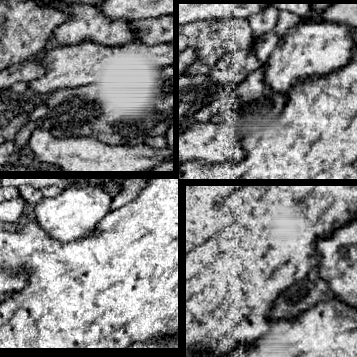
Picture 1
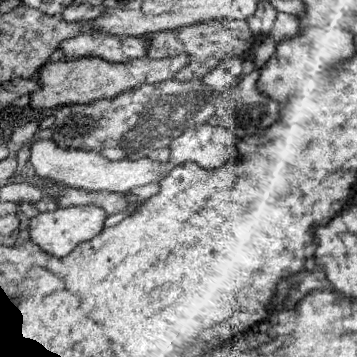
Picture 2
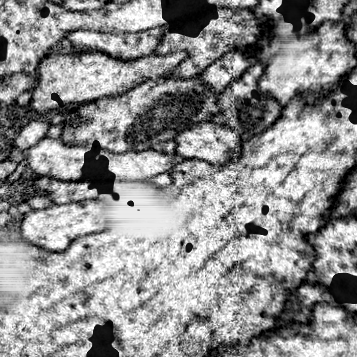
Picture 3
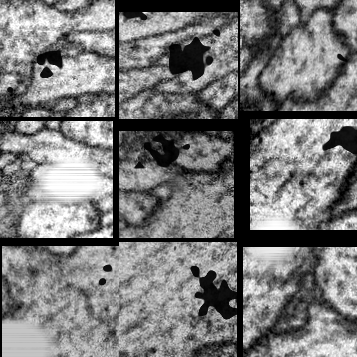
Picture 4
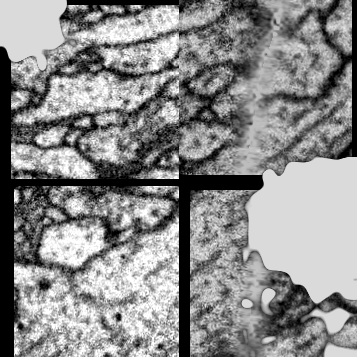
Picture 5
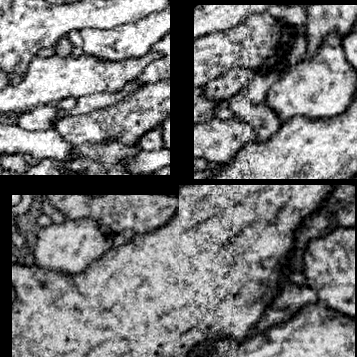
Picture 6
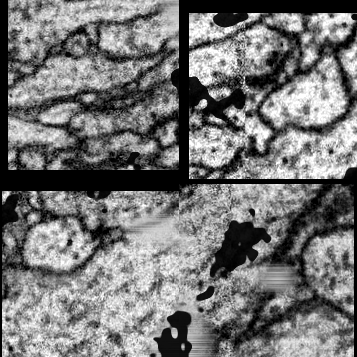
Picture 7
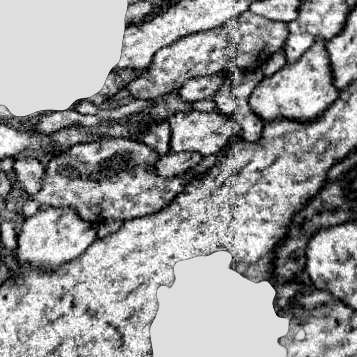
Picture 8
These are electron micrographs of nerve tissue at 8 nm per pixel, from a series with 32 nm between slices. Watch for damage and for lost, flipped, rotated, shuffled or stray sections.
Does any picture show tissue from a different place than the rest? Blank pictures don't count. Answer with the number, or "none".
none

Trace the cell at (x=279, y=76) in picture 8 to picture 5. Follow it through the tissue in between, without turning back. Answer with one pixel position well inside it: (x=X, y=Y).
(x=300, y=67)

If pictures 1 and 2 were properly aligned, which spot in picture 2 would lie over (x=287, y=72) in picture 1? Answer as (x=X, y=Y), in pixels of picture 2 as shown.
(x=285, y=75)

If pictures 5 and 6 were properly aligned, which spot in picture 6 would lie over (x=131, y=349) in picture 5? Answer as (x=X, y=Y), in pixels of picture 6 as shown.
(x=130, y=350)

